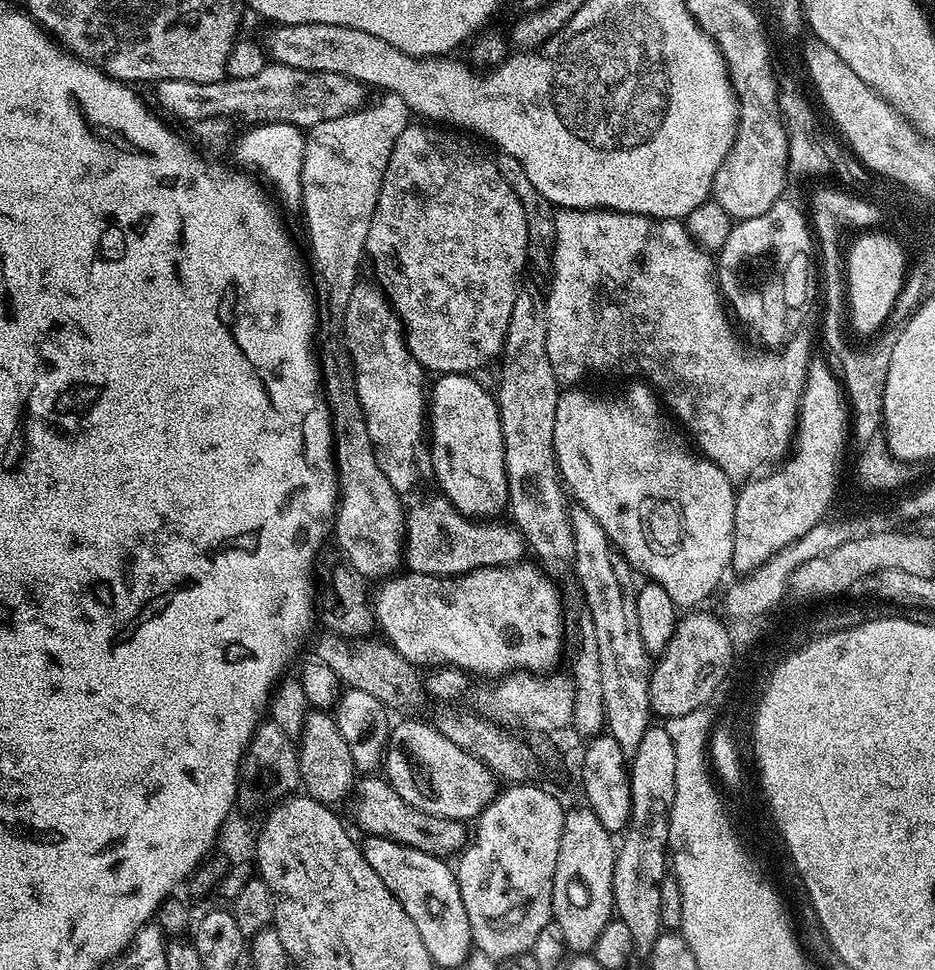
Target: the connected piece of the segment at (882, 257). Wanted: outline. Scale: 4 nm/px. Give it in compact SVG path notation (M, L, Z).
M884 230L865 231L863 234L857 235L856 238L852 249L849 247L846 252L846 308L850 313L851 327L853 324L862 335L871 337L885 327L883 324L887 320L889 322L899 292L904 287L906 279L905 245L895 235Z

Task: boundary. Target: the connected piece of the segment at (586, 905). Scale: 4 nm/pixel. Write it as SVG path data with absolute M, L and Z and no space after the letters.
M587 806L569 807L565 811L552 878L552 920L558 926L565 945L573 953L591 953L598 934L602 934L609 920L613 919L612 879L614 878L617 847L613 833L608 832L606 826L602 826L602 822L598 822L596 815Z

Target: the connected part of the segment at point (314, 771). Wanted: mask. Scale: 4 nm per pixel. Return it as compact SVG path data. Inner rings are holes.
M324 710L309 711L305 718L304 731L298 737L298 753L300 783L303 791L312 799L319 804L337 806L336 804L342 803L348 795L353 795L358 773L354 758L350 754L350 746L346 746L346 738L342 738L336 725L335 715Z

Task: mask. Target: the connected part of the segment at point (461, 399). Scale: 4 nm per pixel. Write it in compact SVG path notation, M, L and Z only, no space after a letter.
M450 372L440 374L435 377L436 385L430 388L430 422L432 418L432 472L436 475L436 480L440 483L439 491L445 500L449 500L453 507L461 513L461 515L475 518L477 521L484 522L489 518L496 518L501 511L502 513L508 506L508 479L506 478L506 462L504 461L504 439L502 438L502 430L500 429L500 406L497 401L488 394L487 390L479 384L478 381L472 380L471 375L461 374L458 372Z

